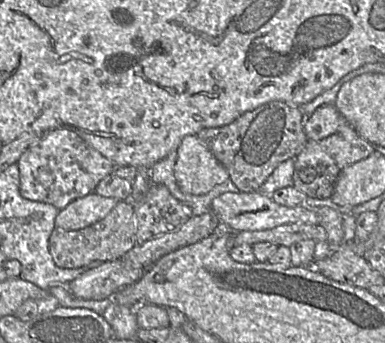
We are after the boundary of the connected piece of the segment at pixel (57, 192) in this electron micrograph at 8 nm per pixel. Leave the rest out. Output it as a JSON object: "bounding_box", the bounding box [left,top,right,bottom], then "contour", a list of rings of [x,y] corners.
{"bounding_box":[17,129,114,210],"contour":[[[69,129],[44,133],[17,161],[20,195],[28,200],[44,202],[62,210],[77,198],[92,192],[99,182],[112,173],[114,164]]]}

